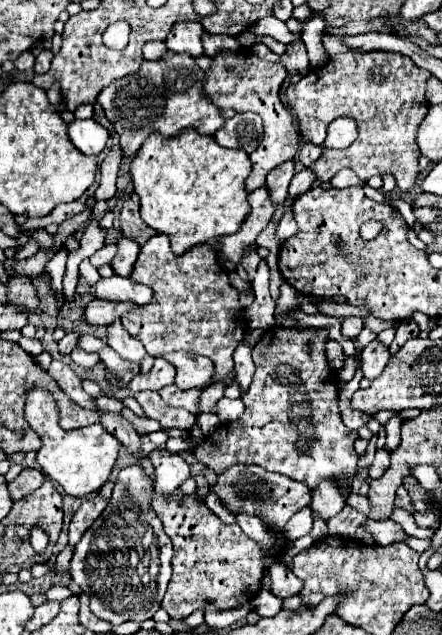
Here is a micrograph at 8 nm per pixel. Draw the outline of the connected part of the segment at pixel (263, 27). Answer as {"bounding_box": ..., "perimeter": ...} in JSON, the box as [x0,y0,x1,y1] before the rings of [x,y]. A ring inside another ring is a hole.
{"bounding_box":[250,16,302,44],"perimeter":[[[268,16],[260,22],[256,22],[254,28],[250,26],[250,32],[256,34],[256,36],[270,36],[276,42],[282,42],[282,44],[290,44],[290,42],[294,42],[302,36],[302,28],[298,32],[290,32],[290,30],[286,30],[286,24],[278,18],[274,18],[274,16]]]}

